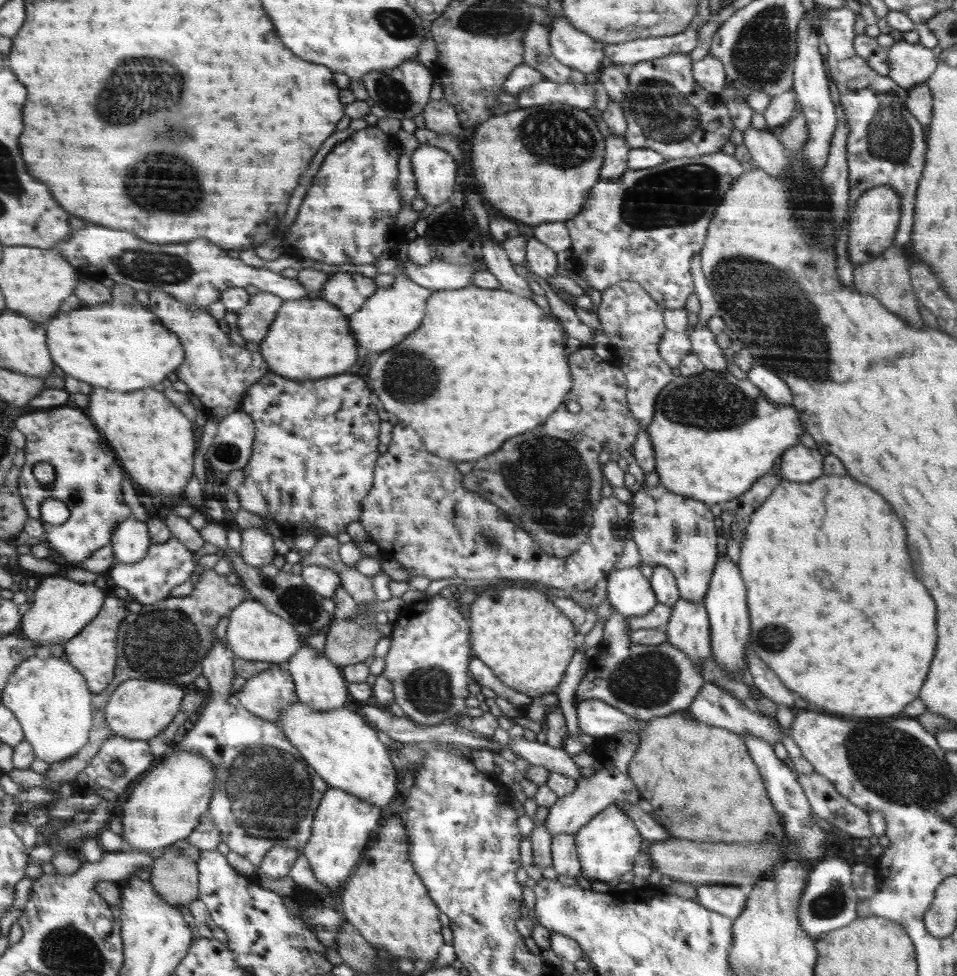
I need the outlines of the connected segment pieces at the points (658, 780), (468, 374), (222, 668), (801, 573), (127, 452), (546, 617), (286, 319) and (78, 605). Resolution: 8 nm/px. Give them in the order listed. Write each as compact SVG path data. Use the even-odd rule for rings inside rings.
M682 711L653 720L638 731L642 750L637 750L629 765L629 775L636 783L641 798L652 805L654 811L651 814L663 828L670 830L677 839L694 842L712 842L712 836L714 842L744 845L766 841L770 835L778 841L784 840L785 831L766 793L760 768L753 762L741 735L699 722Z
M470 284L460 289L433 291L429 300L430 310L426 310L426 322L422 322L422 330L414 330L414 334L410 334L410 338L406 338L402 346L395 345L394 350L386 350L380 354L369 371L370 386L378 394L384 408L388 413L395 414L402 422L414 426L414 430L422 434L426 450L440 458L454 460L454 462L478 460L486 454L496 452L508 438L544 424L546 416L550 416L564 402L566 394L572 388L572 373L570 373L566 346L564 346L566 332L558 324L556 317L546 316L544 310L534 301L502 288L489 289Z
M218 634L214 635L214 649L205 660L205 674L210 685L208 699L201 711L201 720L185 737L179 739L175 752L194 752L210 758L218 769L217 794L209 813L214 816L216 825L222 830L224 842L230 850L245 856L257 869L260 876L282 878L292 868L298 854L312 834L313 821L320 808L322 795L329 789L329 784L316 774L300 755L297 748L289 742L276 723L268 722L250 714L244 708L228 704L228 698L236 695L240 682L236 680L234 659L237 654L228 644L224 644Z
M822 476L818 482L780 482L772 496L754 511L750 524L746 528L746 540L741 542L741 553L738 566L741 577L746 578L746 586L750 586L750 614L754 614L754 654L764 660L782 680L782 684L802 698L818 704L820 708L846 714L846 716L894 716L900 714L906 704L918 698L918 692L930 672L930 664L936 648L936 610L934 600L922 582L914 576L910 566L910 556L906 550L906 532L890 510L886 500L878 496L864 484L848 476Z
M96 386L91 400L88 408L92 410L92 418L118 450L129 476L152 495L165 499L185 496L186 486L192 481L190 478L194 478L196 434L195 422L182 412L181 407L176 406L165 391L154 387L123 393Z
M508 586L482 592L470 606L470 626L474 626L474 654L492 670L498 670L497 678L502 678L502 683L514 686L514 690L532 698L553 693L554 688L561 685L576 650L576 630L572 620L558 609L552 599L534 588Z
M324 299L285 300L276 320L269 326L260 353L269 363L269 370L283 377L313 381L346 372L358 360L358 342L339 307Z
M65 573L46 577L35 594L32 608L23 617L20 631L38 642L39 648L47 652L52 644L66 646L77 637L105 608L106 592L95 583L77 582Z

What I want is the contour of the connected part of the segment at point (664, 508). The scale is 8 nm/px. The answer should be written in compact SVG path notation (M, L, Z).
M629 460L627 472L630 472L634 478L636 478L636 486L632 495L632 540L638 545L638 551L640 551L640 557L642 560L640 565L648 565L652 568L657 566L668 566L671 571L676 575L677 587L680 590L681 598L688 601L694 601L694 603L703 602L705 600L706 593L709 592L709 584L713 578L713 570L717 568L716 564L716 554L718 554L718 548L716 548L716 526L714 526L714 516L708 508L708 504L699 501L695 498L686 497L685 495L676 494L674 491L666 489L664 485L660 483L657 486L650 487L646 485L644 469L640 468L635 460Z

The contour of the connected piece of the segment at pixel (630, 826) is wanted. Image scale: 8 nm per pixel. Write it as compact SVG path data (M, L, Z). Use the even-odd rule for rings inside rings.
M610 805L602 810L583 829L575 834L576 852L581 864L581 874L588 880L607 883L612 878L622 876L626 870L632 870L634 858L642 848L642 836L636 824L620 805Z

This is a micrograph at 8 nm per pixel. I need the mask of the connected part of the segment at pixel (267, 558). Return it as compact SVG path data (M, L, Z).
M246 527L242 532L240 556L247 565L259 567L274 560L274 538L264 527Z

